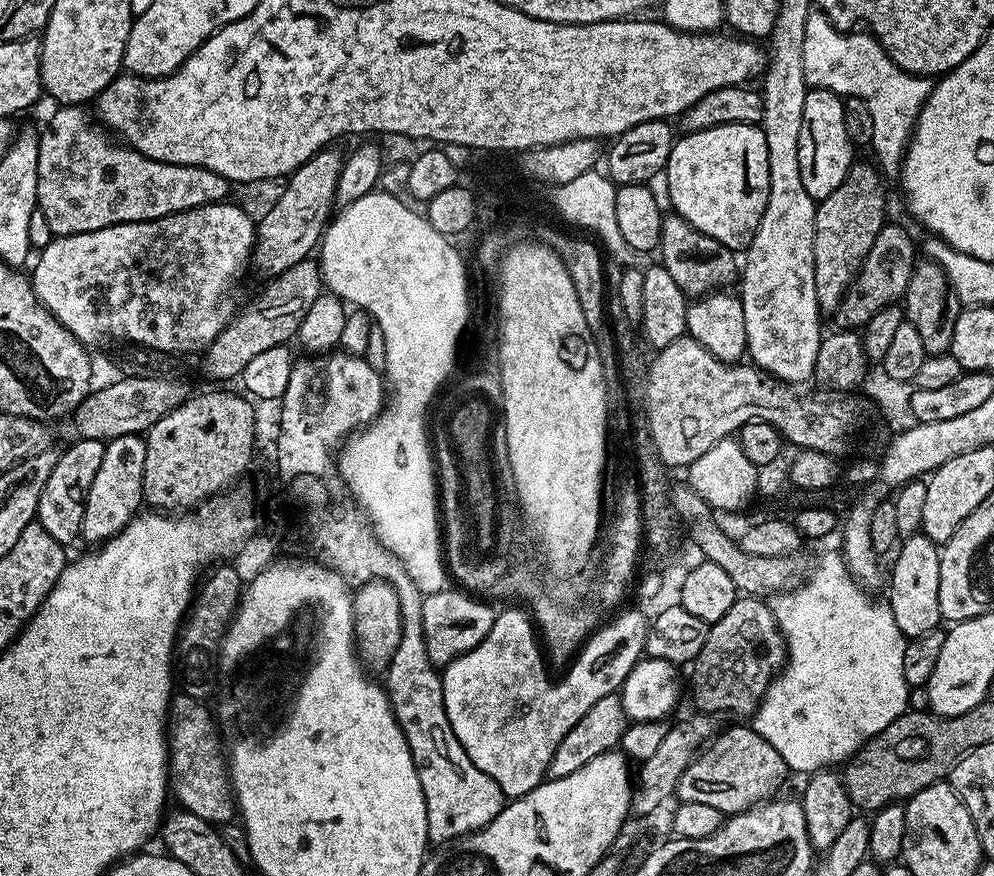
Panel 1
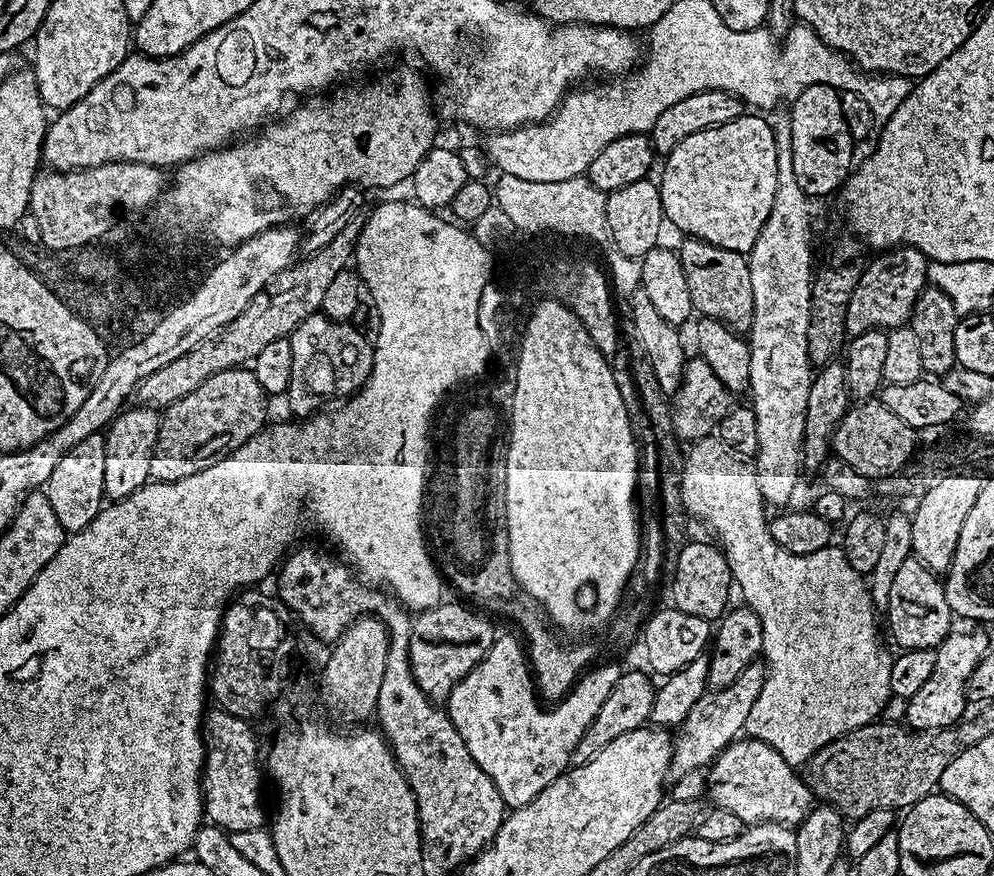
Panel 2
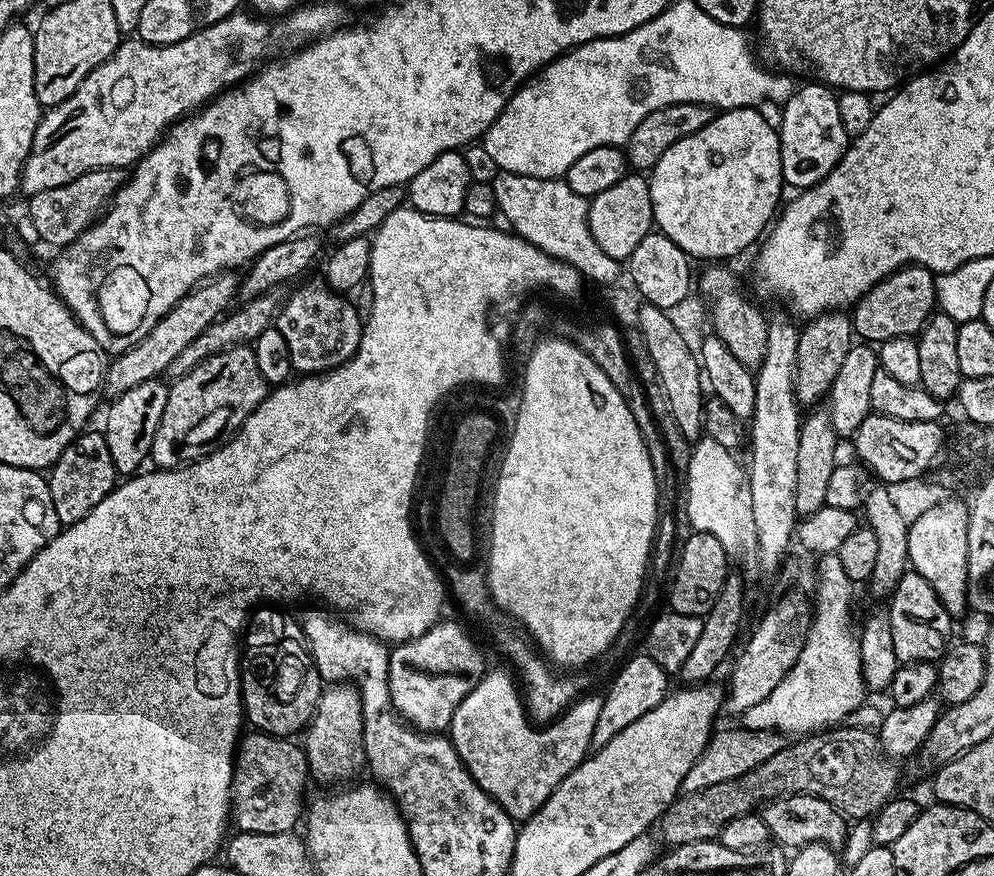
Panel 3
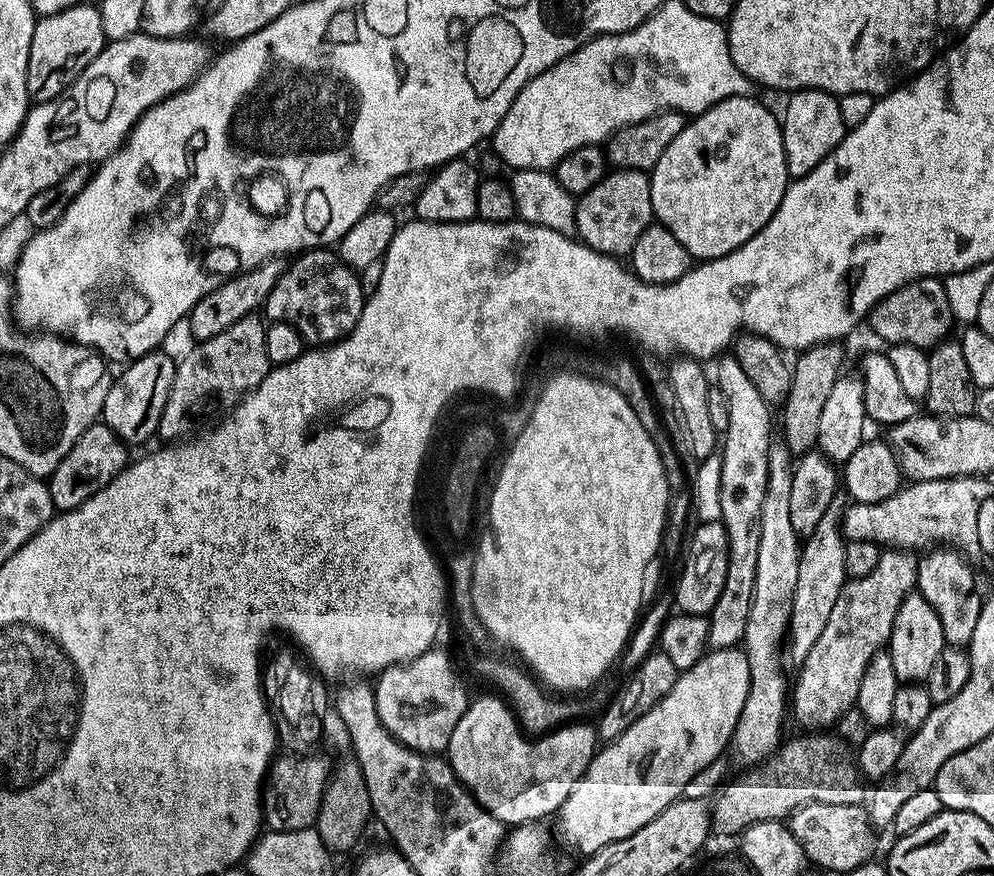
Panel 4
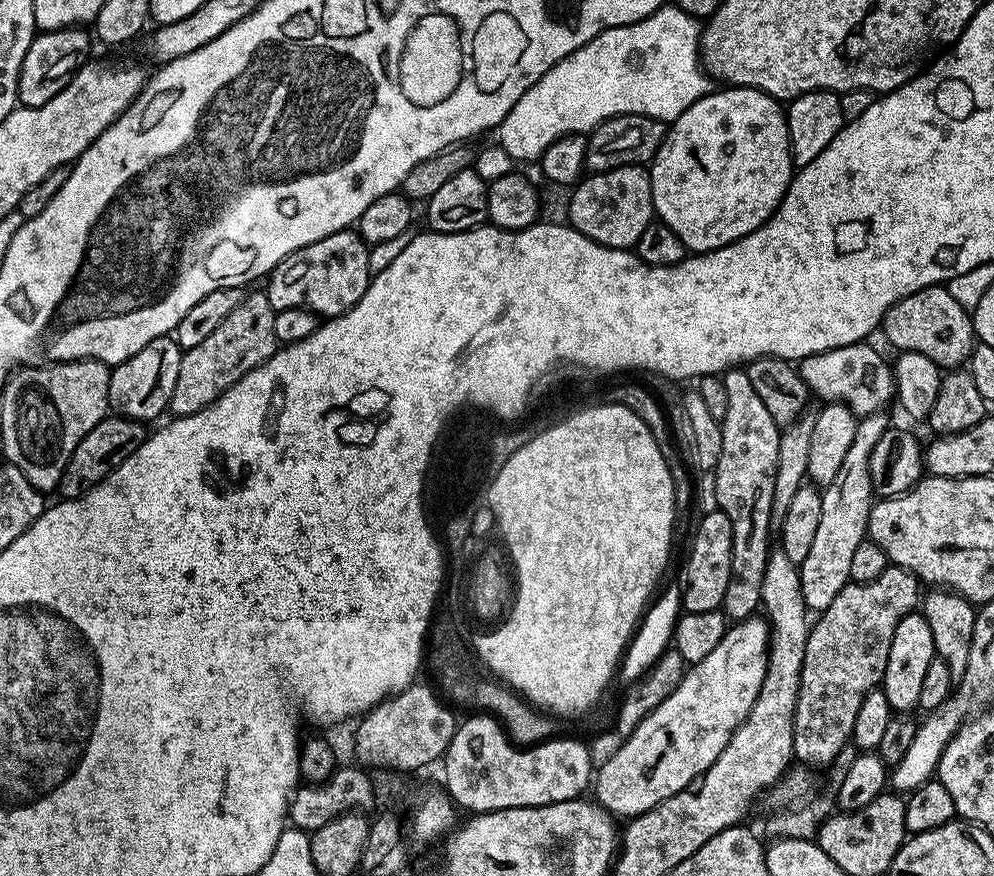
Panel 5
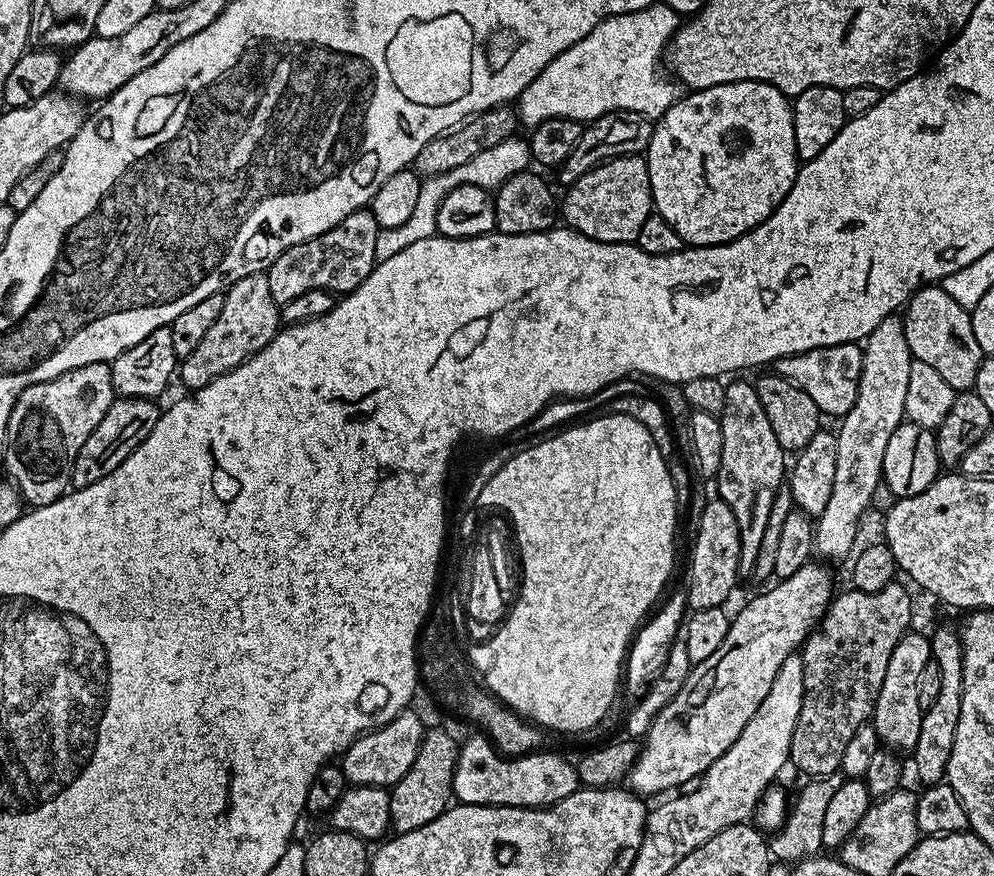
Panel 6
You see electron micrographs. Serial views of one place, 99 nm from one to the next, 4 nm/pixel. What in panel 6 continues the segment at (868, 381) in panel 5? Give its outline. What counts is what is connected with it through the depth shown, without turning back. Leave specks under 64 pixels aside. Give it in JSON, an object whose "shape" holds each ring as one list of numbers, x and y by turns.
{"shape":[[859,343,826,346,799,352,793,356,784,356,775,361,774,371,788,382,794,382,798,390,806,390,806,394,814,398,818,410,825,417,842,418,850,410,850,406,854,406,860,386,863,357,864,353]]}

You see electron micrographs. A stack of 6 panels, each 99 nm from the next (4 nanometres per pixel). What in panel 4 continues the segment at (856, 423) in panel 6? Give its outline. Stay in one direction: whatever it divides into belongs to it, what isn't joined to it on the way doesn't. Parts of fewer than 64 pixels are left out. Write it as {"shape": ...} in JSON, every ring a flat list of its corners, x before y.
{"shape":[[834,506,822,514,822,522,818,522,818,530,810,534,800,549,798,562,798,584,794,586,792,609,788,619,788,635,786,637,786,660,795,666,803,665,810,654,814,642,822,635,826,621,830,618,830,610,834,610,834,602,838,602,838,594,844,588,844,546,845,536,841,532,841,509]]}

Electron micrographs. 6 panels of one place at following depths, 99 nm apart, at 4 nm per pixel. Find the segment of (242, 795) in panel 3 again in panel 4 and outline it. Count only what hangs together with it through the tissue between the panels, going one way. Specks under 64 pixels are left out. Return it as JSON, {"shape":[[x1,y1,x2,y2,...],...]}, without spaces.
{"shape":[[280,754,273,759,262,789,262,820,268,832,300,831,315,825,330,775,329,765,324,765,318,757]]}

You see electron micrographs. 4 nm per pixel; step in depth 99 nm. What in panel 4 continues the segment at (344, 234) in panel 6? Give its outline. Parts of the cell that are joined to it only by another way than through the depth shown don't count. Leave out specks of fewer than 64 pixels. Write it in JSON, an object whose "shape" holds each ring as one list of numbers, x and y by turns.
{"shape":[[328,246,309,248,299,253,293,260,296,261,285,267,282,278,274,282,274,290,270,290,263,306,263,315,269,321,294,326,294,330,298,330,298,334,308,346,335,344,337,340,349,336,362,314,366,299,357,269,350,267,339,254]]}

